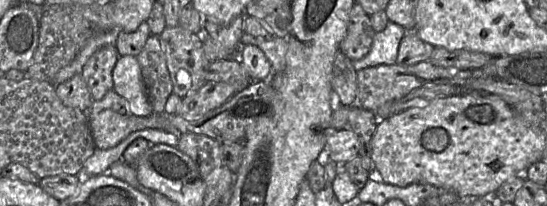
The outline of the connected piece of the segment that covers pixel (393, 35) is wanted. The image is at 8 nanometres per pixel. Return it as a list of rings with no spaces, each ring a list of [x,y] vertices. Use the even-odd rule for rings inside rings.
[[[389,21],[384,30],[375,33],[369,52],[353,62],[355,69],[396,64],[400,42],[407,32],[404,27]]]

